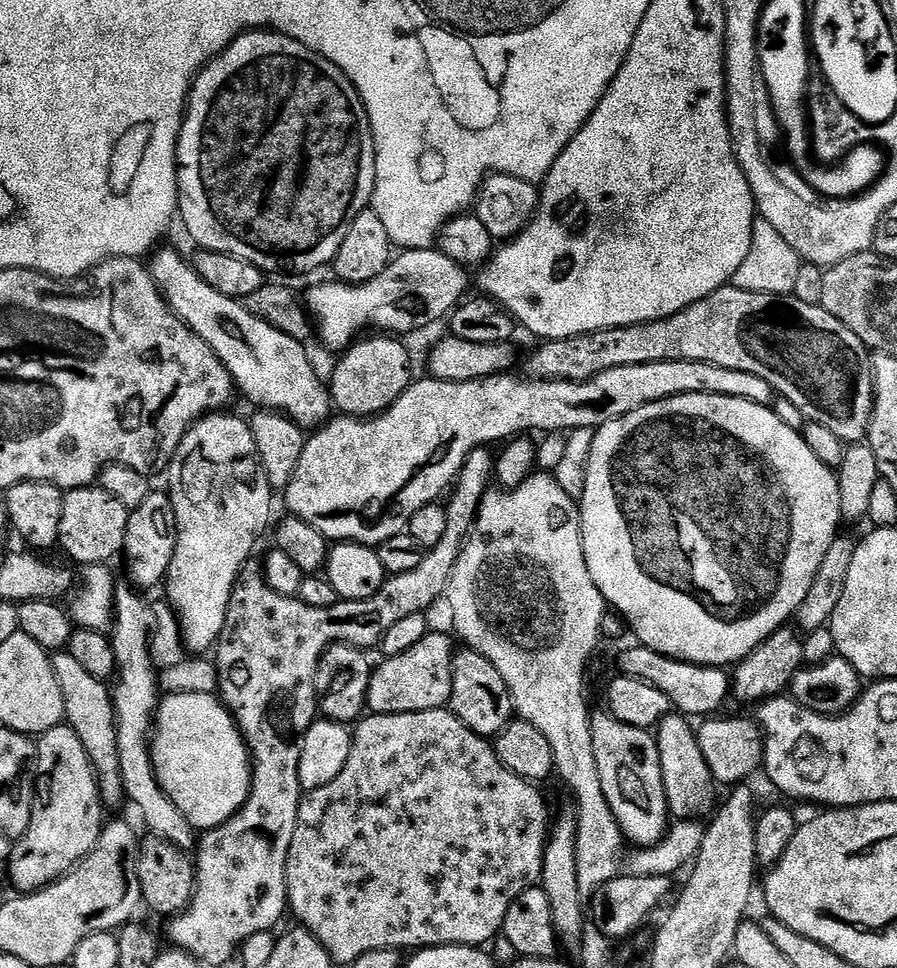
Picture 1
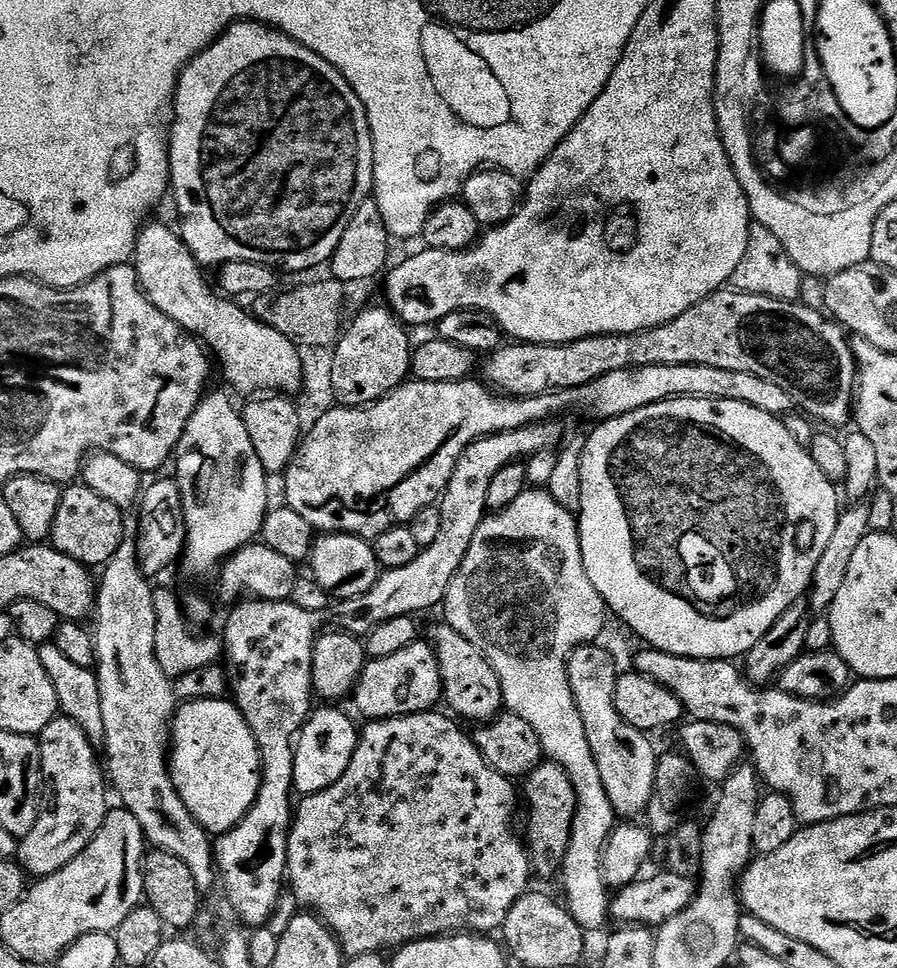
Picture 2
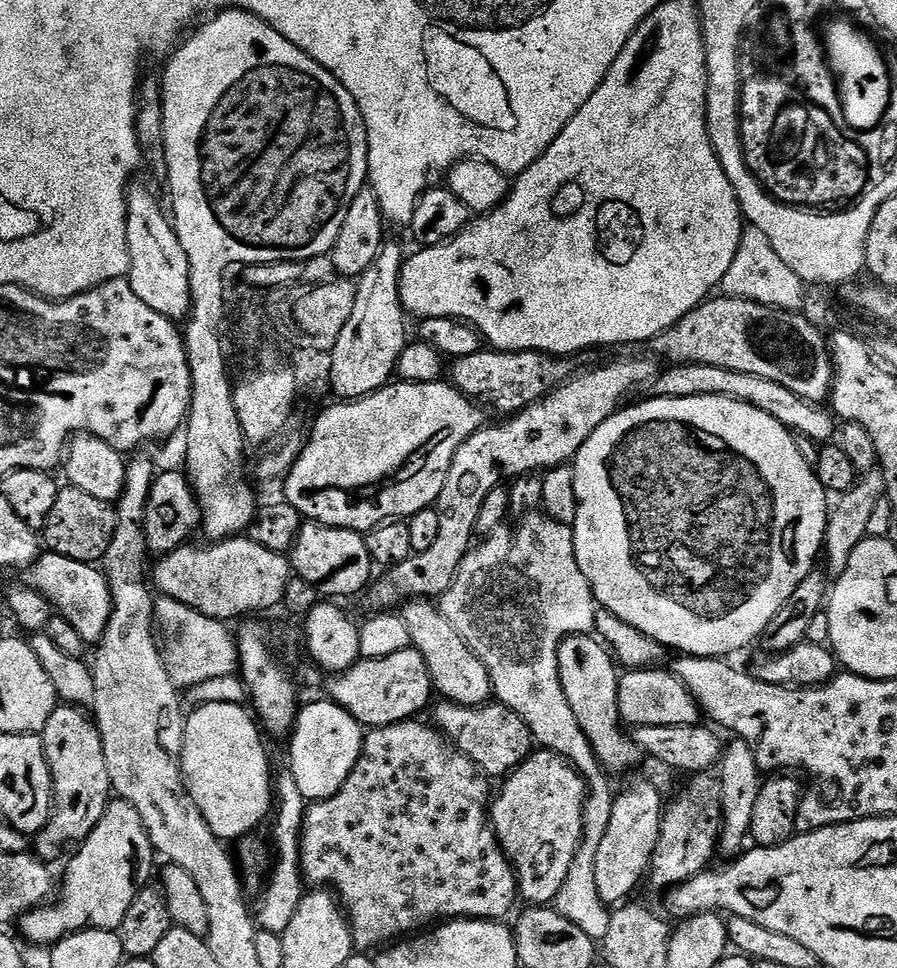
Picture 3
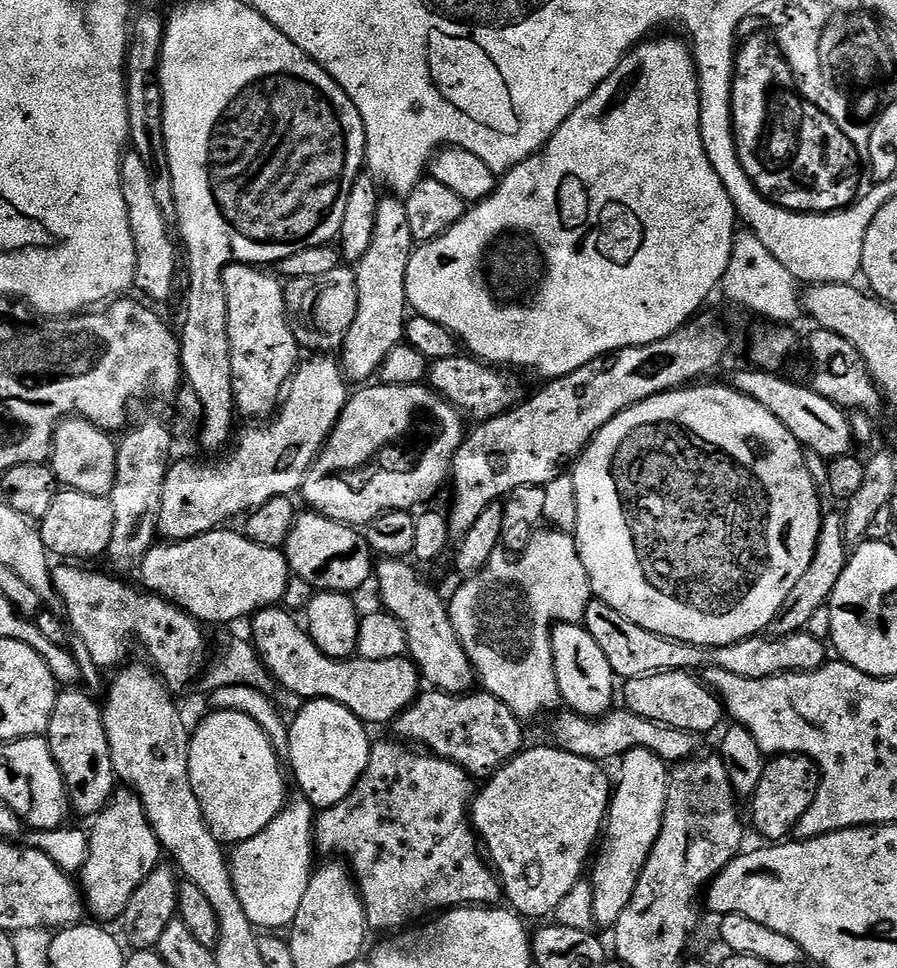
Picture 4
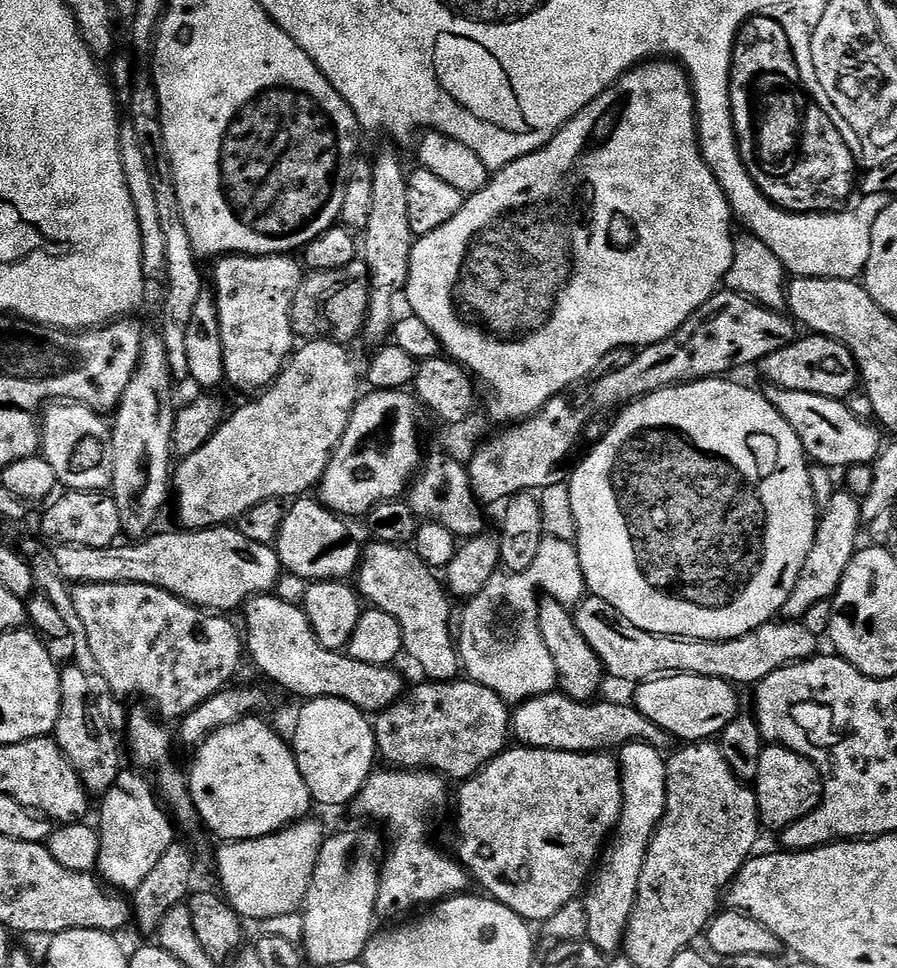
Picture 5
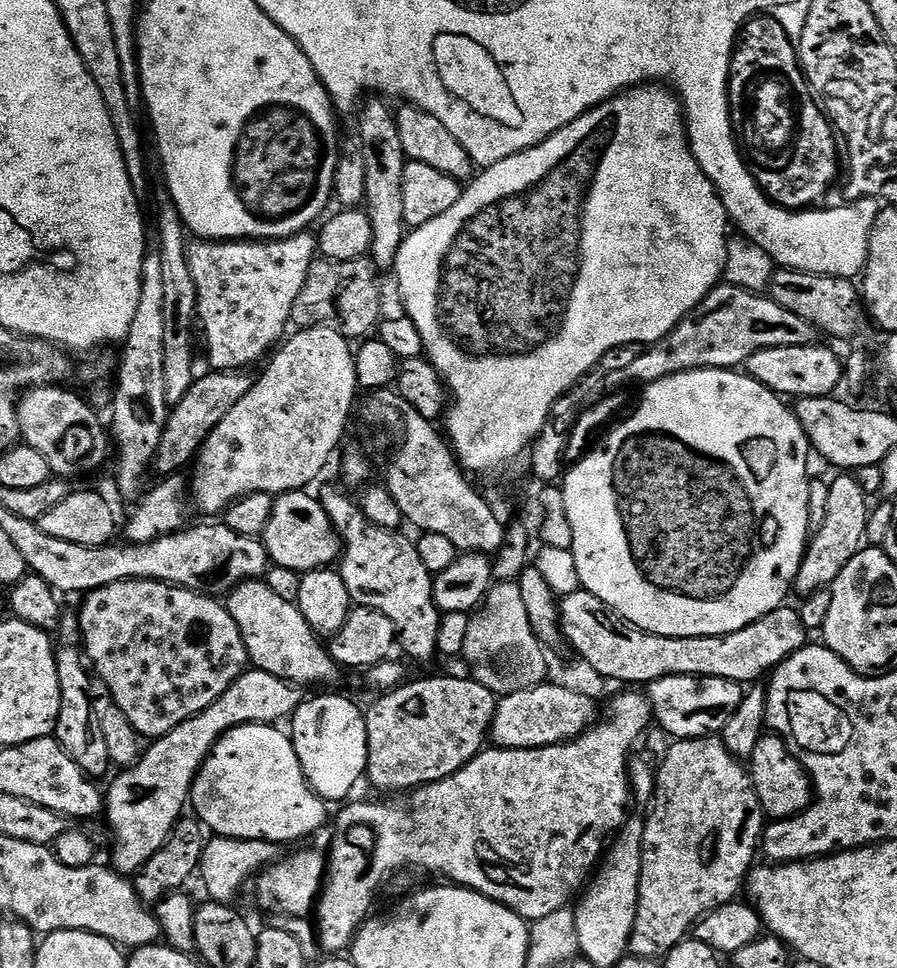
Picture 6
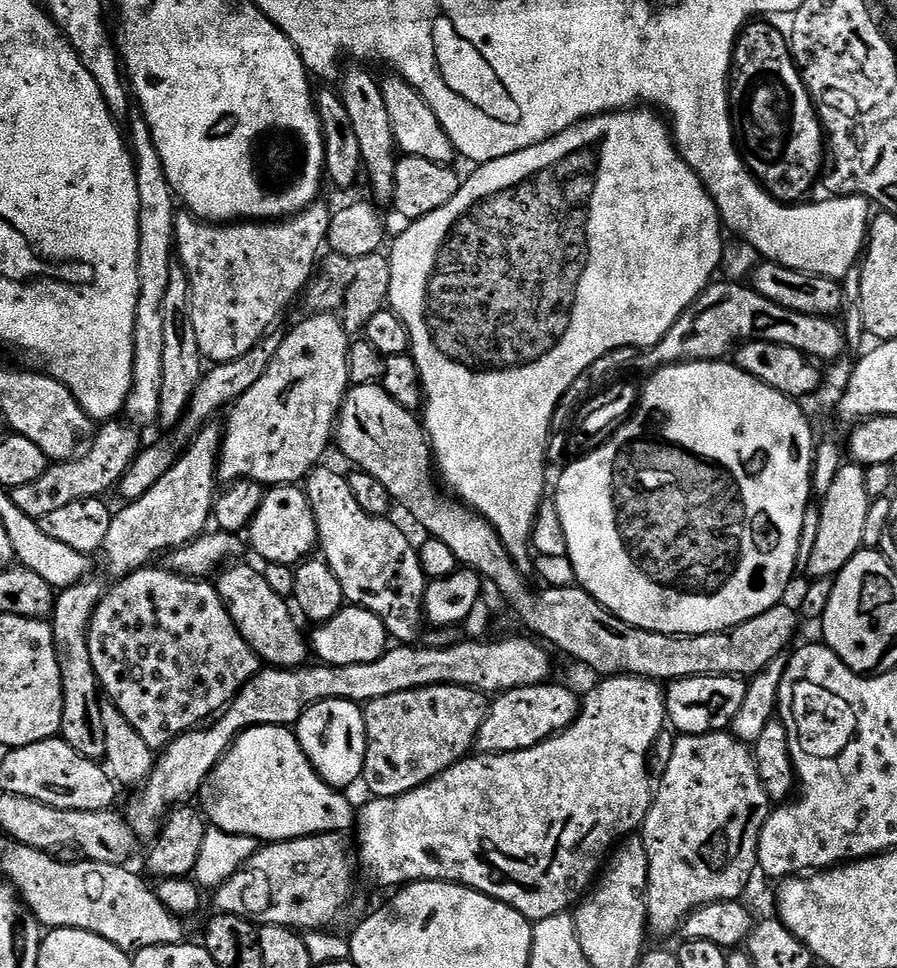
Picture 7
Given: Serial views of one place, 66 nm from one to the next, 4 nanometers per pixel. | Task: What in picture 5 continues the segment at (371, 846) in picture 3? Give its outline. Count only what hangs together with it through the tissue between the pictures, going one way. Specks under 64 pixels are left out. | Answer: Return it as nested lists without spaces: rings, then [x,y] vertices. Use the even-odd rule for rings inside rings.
[[[380,766],[377,767],[373,772],[369,774],[366,778],[366,782],[362,786],[362,790],[358,795],[356,795],[356,799],[352,801],[350,808],[351,811],[354,810],[356,812],[361,812],[364,817],[369,821],[377,820],[378,823],[381,824],[382,827],[388,828],[388,857],[383,857],[382,863],[380,864],[380,885],[377,888],[376,894],[376,911],[379,913],[381,917],[384,916],[396,916],[399,912],[408,912],[411,908],[420,908],[423,904],[428,904],[427,906],[435,906],[440,903],[441,900],[447,900],[450,896],[462,896],[465,895],[469,891],[468,884],[470,885],[470,873],[467,868],[464,867],[463,864],[460,863],[459,859],[447,856],[446,853],[443,852],[440,848],[435,848],[434,845],[428,841],[428,835],[432,832],[432,827],[436,824],[436,819],[439,818],[440,815],[444,812],[444,807],[449,807],[450,804],[450,792],[448,796],[448,787],[450,787],[449,781],[445,779],[445,777],[441,776],[438,772],[430,772],[427,770],[413,770],[410,768],[393,768],[391,766]]]

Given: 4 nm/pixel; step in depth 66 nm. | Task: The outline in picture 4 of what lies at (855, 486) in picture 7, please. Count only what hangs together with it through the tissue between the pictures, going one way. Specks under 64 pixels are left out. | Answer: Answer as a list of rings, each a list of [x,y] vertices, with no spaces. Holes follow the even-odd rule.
[[[839,511],[832,512],[820,521],[820,533],[814,550],[814,558],[810,562],[806,574],[794,585],[794,590],[782,602],[782,610],[771,622],[770,632],[772,636],[789,636],[795,632],[803,632],[807,629],[810,617],[814,610],[825,607],[834,594],[834,586],[838,586],[838,578],[842,578],[842,570],[848,565],[850,548],[844,537],[844,517]]]

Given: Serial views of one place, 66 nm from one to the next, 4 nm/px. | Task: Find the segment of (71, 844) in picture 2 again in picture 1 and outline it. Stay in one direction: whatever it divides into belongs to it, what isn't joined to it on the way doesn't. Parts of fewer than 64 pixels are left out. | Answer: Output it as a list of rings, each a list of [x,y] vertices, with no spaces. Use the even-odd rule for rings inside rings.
[[[66,722],[54,726],[50,730],[40,733],[38,739],[35,741],[36,759],[34,761],[34,795],[32,797],[32,817],[30,818],[30,826],[26,826],[26,834],[22,834],[11,845],[12,853],[6,865],[8,876],[12,879],[12,884],[16,887],[15,891],[20,894],[27,894],[30,892],[37,892],[46,886],[50,886],[55,880],[61,880],[63,876],[68,875],[81,860],[85,860],[92,851],[95,850],[97,844],[100,843],[100,831],[104,828],[106,823],[106,805],[100,798],[100,781],[96,779],[96,771],[90,762],[90,758],[86,754],[86,750],[82,746],[82,741],[79,740],[78,734],[74,734],[74,730]]]

